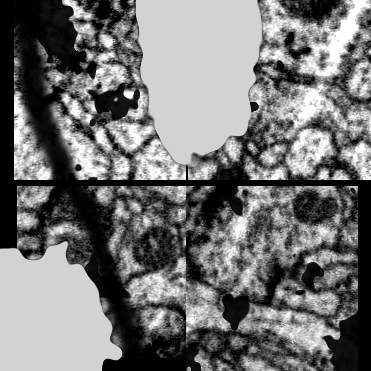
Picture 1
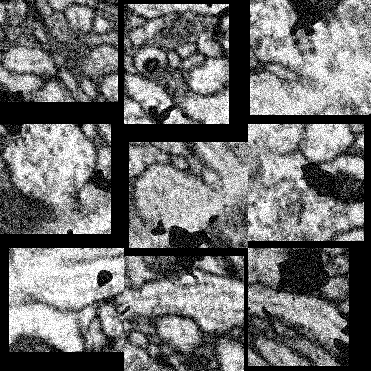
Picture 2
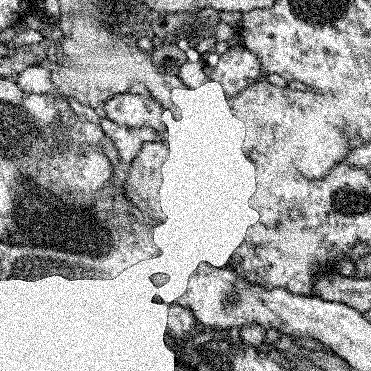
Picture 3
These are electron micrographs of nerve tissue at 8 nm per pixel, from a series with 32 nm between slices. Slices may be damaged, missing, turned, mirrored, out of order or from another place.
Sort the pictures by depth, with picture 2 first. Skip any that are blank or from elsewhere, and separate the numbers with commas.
2, 1, 3

